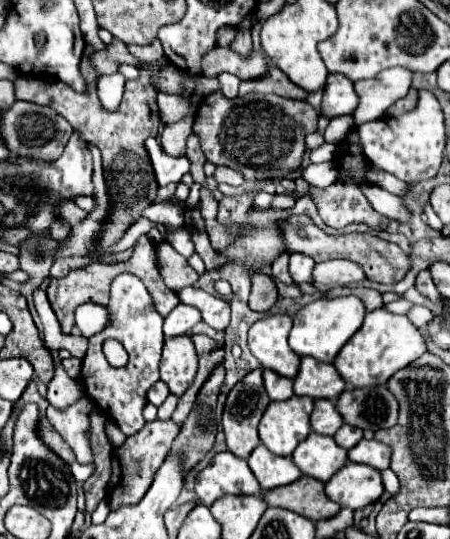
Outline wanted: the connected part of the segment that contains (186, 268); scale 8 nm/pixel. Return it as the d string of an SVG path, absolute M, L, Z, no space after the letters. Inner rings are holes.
M168 242L159 244L159 264L161 264L161 276L165 278L165 284L173 290L193 286L199 278L187 259L177 253Z

